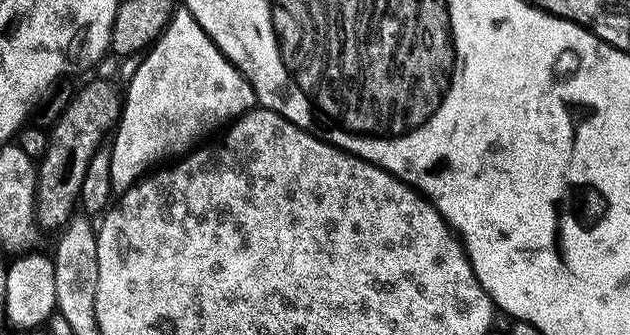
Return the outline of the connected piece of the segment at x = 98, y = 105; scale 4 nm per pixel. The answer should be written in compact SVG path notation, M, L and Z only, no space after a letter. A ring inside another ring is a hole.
M91 81L88 85L81 86L76 91L75 98L64 107L63 111L61 110L55 124L49 129L47 146L42 157L37 161L35 217L40 230L62 230L71 220L77 209L81 183L85 183L85 171L89 169L89 159L93 159L93 155L104 144L103 136L107 132L108 136L118 126L119 115L123 111L123 97L120 86L112 81Z

